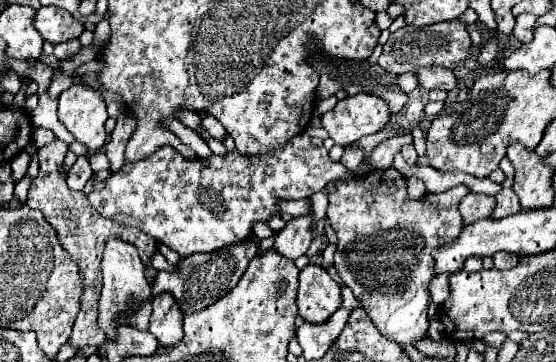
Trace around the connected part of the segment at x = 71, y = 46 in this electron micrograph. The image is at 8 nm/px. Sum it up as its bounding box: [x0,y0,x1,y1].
[55,38,81,60]

